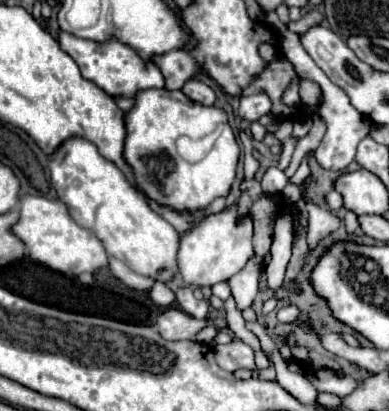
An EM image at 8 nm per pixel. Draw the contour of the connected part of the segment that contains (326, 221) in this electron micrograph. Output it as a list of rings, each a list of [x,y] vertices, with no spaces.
[[[303,198],[307,204],[307,212],[309,212],[309,230],[307,230],[307,242],[309,248],[315,250],[315,236],[329,236],[333,234],[341,220],[327,208],[319,208],[315,202],[311,202],[309,198]]]

